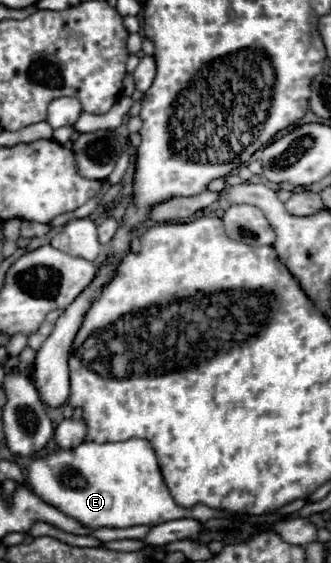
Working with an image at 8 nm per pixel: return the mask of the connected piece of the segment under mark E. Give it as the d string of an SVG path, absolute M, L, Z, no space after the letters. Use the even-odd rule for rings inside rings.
M130 438L130 440L124 440L124 442L106 442L106 444L82 442L80 446L76 446L76 448L72 448L72 450L56 450L54 454L34 458L32 464L30 464L30 468L28 468L28 472L30 472L28 478L30 478L30 484L32 484L34 492L36 492L36 496L40 496L40 498L46 500L48 504L56 506L56 508L62 510L64 514L68 514L68 516L80 520L82 524L86 524L86 526L90 526L90 528L102 528L102 526L106 526L106 528L128 528L128 526L140 526L140 524L142 524L142 526L156 526L156 524L162 524L162 522L168 522L168 520L178 520L178 518L194 518L194 520L206 522L208 518L228 518L232 516L242 518L246 516L246 514L231 514L221 510L206 508L206 506L194 506L194 508L190 508L190 510L180 508L180 506L172 500L172 496L170 496L170 492L168 492L168 488L166 488L166 484L164 484L164 480L162 480L162 474L160 474L160 468L158 468L158 462L156 462L156 454L154 454L152 446L150 446L146 440L140 440L140 438Z

